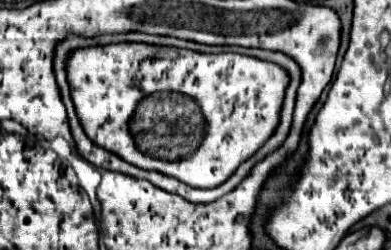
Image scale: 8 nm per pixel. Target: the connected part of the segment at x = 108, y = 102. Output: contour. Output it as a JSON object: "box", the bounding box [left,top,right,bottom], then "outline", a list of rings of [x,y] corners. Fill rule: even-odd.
{"box":[65,43,289,189],"outline":[[[109,43],[109,45],[93,45],[93,47],[81,47],[73,49],[67,55],[65,71],[67,81],[71,89],[71,99],[79,117],[79,123],[85,131],[85,135],[101,149],[107,149],[109,153],[121,157],[123,161],[147,169],[147,171],[159,171],[167,177],[175,177],[181,183],[197,189],[215,189],[223,185],[237,167],[253,157],[261,145],[267,143],[267,139],[277,131],[285,89],[289,85],[289,73],[271,63],[257,57],[249,57],[243,53],[197,53],[191,49],[177,49],[177,47],[163,47],[163,57],[151,59],[151,55],[159,47],[149,47],[141,43]],[[161,89],[181,89],[181,93],[189,93],[189,97],[197,97],[201,101],[201,109],[205,109],[205,121],[209,121],[209,133],[205,133],[205,145],[193,153],[193,157],[187,157],[185,161],[175,161],[173,165],[161,165],[161,161],[149,161],[149,157],[141,157],[137,149],[133,149],[133,137],[125,133],[125,125],[129,123],[133,109],[137,101],[141,99],[141,93],[153,93]]]}

